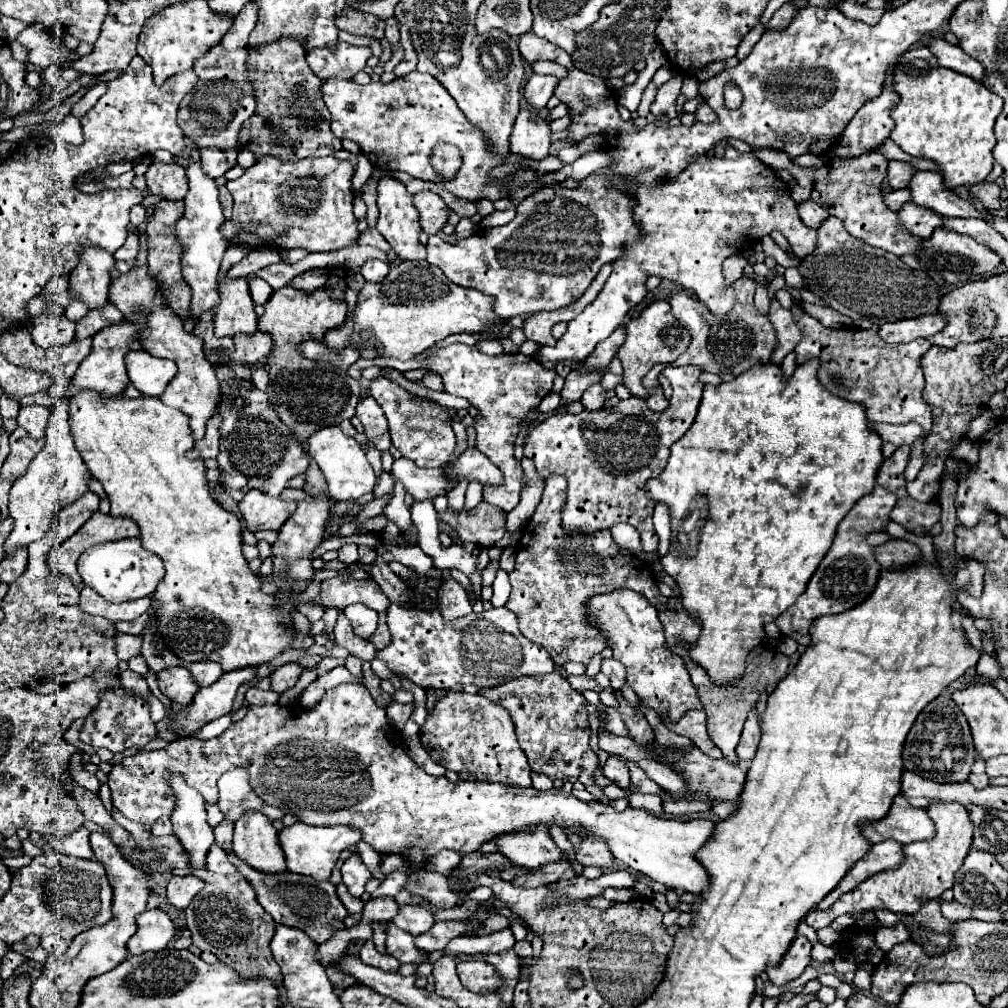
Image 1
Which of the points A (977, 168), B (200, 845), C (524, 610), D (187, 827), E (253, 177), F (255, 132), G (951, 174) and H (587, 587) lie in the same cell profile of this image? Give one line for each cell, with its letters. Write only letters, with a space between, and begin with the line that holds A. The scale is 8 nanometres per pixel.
A G
B D
C H
E
F

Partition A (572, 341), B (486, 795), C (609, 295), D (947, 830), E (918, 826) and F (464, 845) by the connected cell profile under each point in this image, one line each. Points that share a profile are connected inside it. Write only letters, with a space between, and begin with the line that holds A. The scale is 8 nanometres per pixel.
A C
B F
D
E

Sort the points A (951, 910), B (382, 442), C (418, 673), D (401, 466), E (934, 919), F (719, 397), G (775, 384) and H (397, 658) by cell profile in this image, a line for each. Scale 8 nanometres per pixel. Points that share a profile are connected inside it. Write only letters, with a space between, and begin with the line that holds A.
A
B
C H
D
E
F G

